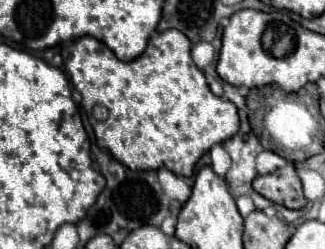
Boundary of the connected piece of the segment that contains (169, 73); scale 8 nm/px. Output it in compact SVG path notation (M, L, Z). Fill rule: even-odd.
M164 30L150 36L146 50L132 62L122 62L114 56L104 42L82 36L62 48L64 68L70 74L74 88L82 94L82 106L92 110L92 106L102 104L108 108L108 118L104 122L92 122L96 144L110 150L110 154L130 170L158 170L166 166L178 176L192 176L192 166L208 152L214 144L222 144L238 132L238 110L230 100L218 98L210 92L204 72L196 68L190 56L192 44L180 30Z

